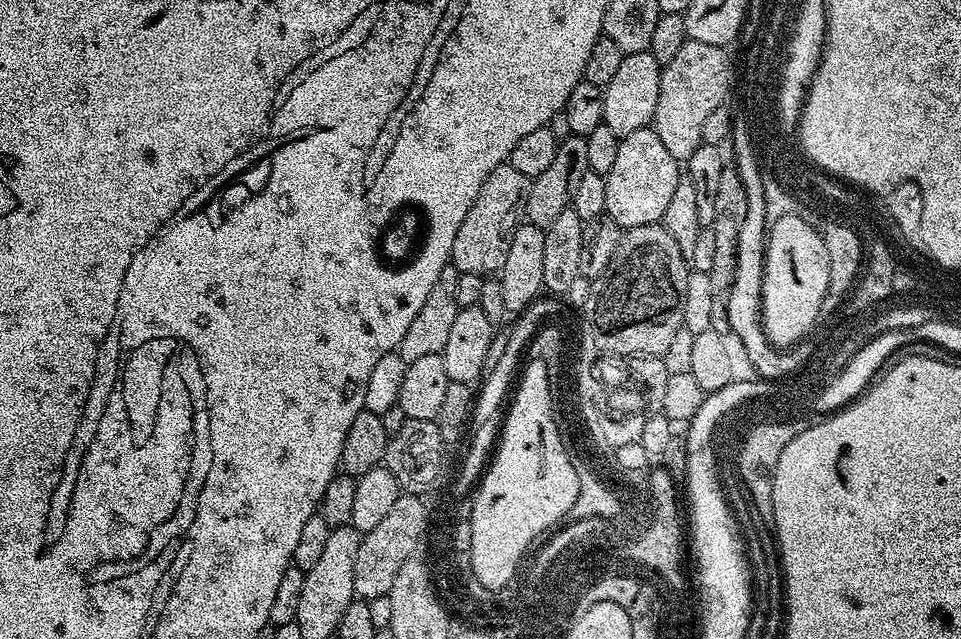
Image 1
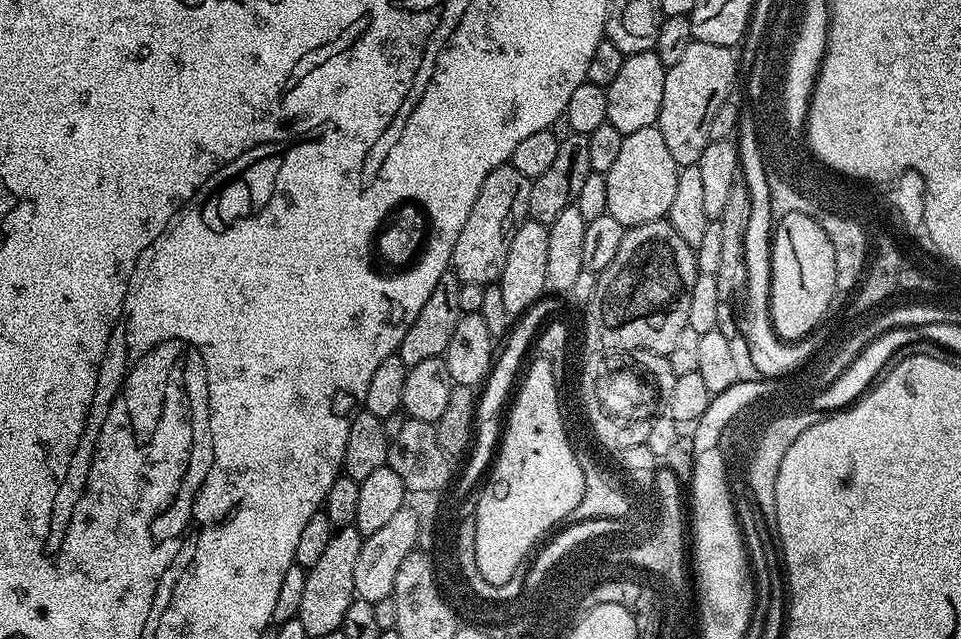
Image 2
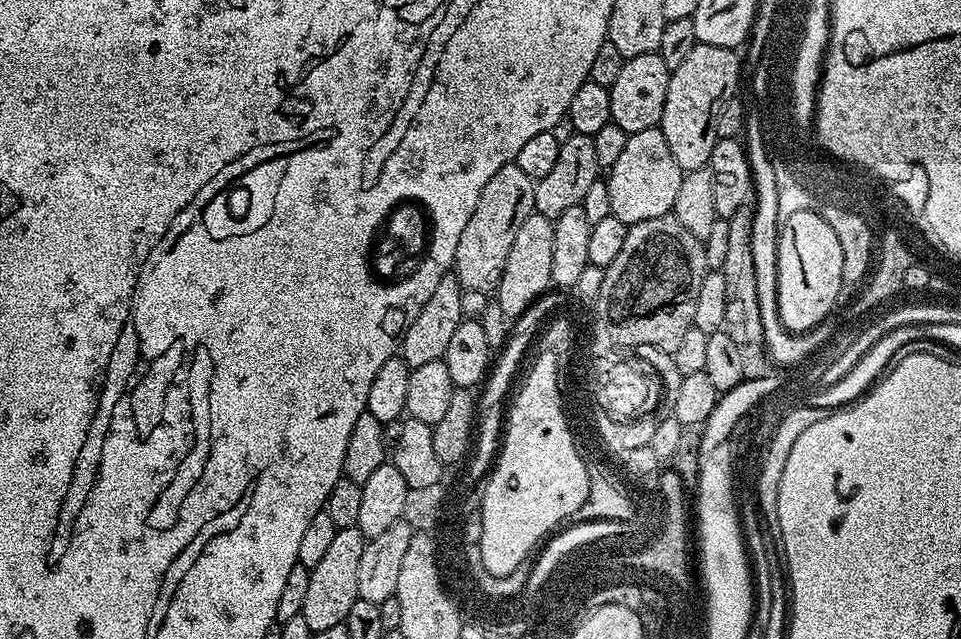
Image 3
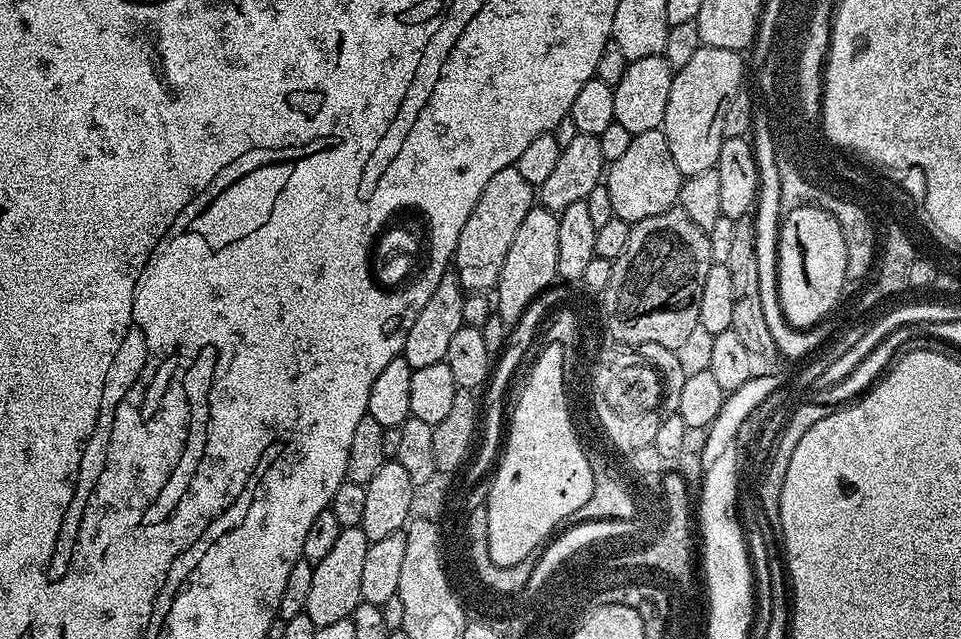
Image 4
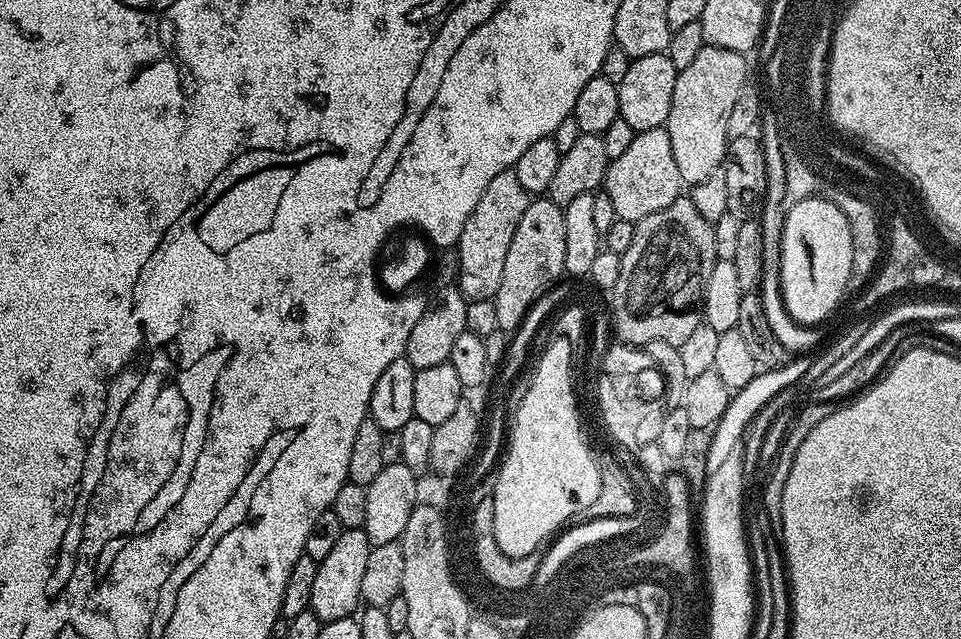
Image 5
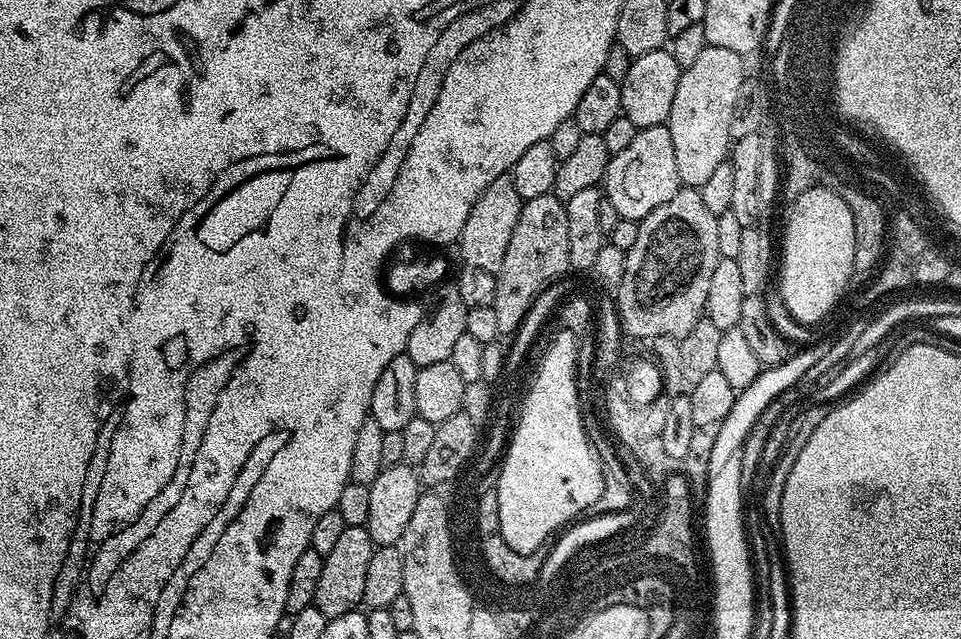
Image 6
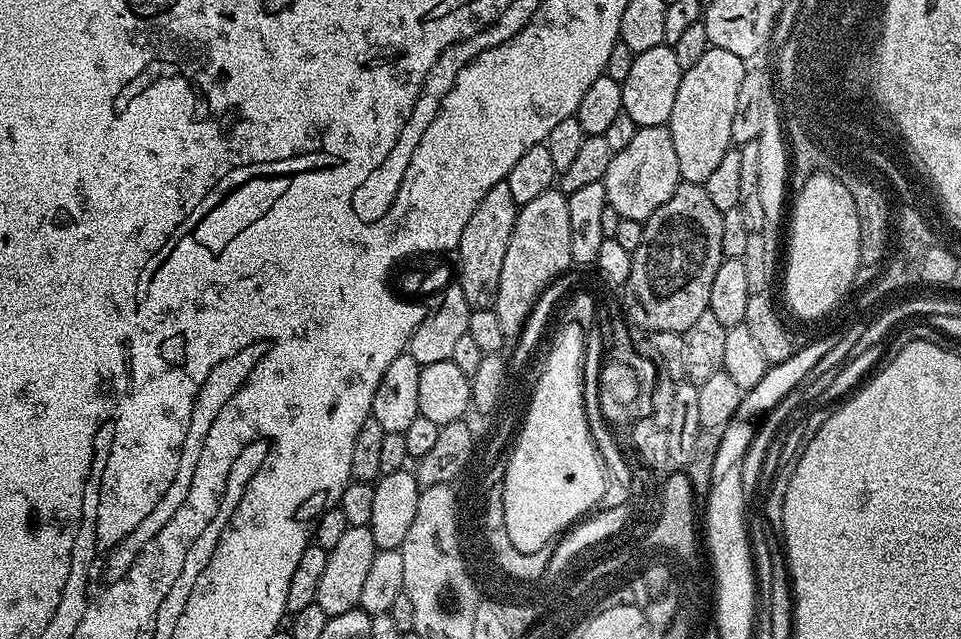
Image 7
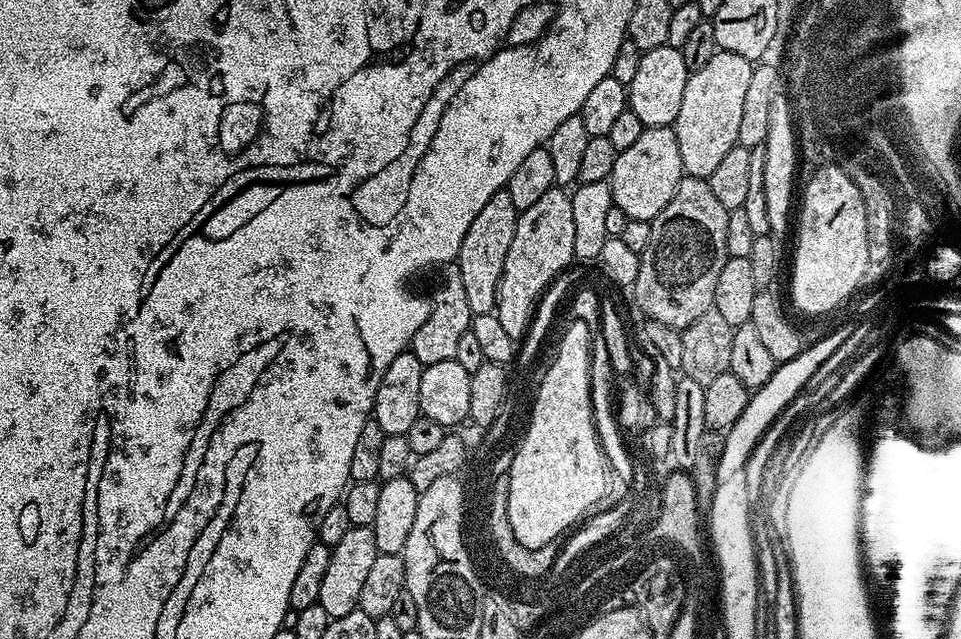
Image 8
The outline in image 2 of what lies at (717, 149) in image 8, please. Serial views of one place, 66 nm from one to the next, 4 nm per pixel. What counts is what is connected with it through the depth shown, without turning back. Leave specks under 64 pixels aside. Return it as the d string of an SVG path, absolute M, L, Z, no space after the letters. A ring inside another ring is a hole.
M693 40L682 58L665 71L658 127L677 166L699 165L702 150L706 150L710 140L708 121L724 104L720 101L720 52L723 49L710 42Z

